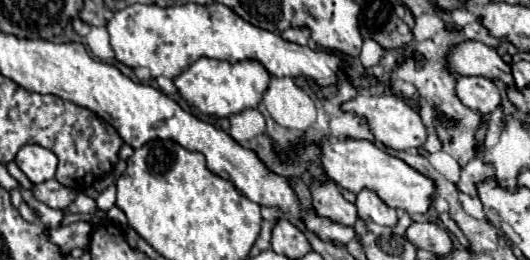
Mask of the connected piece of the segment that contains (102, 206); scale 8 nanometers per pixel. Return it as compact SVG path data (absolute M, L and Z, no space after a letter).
M115 174L114 182L108 188L106 188L103 192L101 192L96 201L96 207L98 210L108 211L115 205L116 202L116 180L118 180L118 176Z

